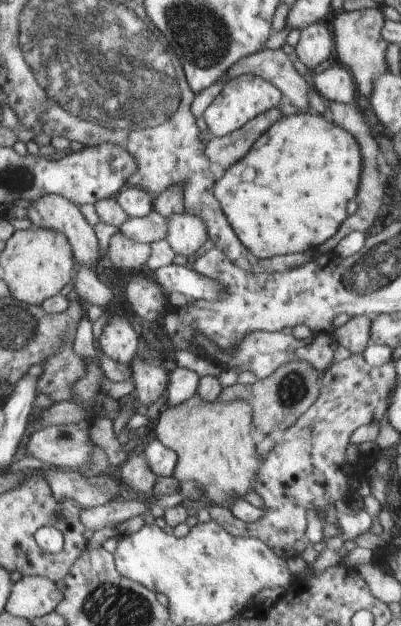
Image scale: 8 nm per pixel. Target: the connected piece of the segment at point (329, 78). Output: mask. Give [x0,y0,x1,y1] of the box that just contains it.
[295,59,354,103]

